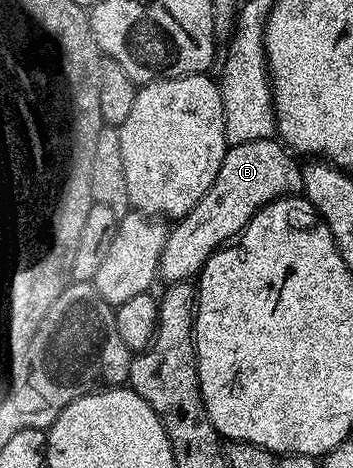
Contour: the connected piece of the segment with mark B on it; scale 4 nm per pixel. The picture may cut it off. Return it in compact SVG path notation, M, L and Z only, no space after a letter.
M264 138L263 140L251 140L251 144L239 144L238 146L229 146L223 156L223 164L211 184L211 188L191 208L191 212L176 223L177 226L168 231L165 235L165 247L161 253L161 264L159 267L159 278L165 284L185 284L190 280L196 279L201 273L201 269L207 264L207 260L222 246L232 243L234 239L244 230L246 224L250 222L269 202L276 198L293 196L302 189L301 171L302 167L297 166L298 159L280 141L273 138Z

